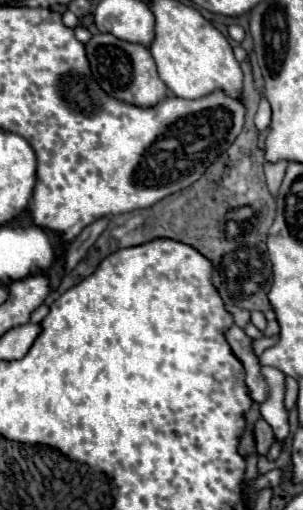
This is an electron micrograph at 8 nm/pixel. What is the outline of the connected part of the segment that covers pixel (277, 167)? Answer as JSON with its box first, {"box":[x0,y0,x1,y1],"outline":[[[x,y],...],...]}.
{"box":[263,160,287,196],"outline":[[[279,160],[279,162],[265,162],[263,168],[265,168],[265,178],[267,178],[267,186],[271,190],[273,196],[277,196],[277,190],[281,186],[281,178],[285,176],[285,166],[287,162],[285,160]]]}

